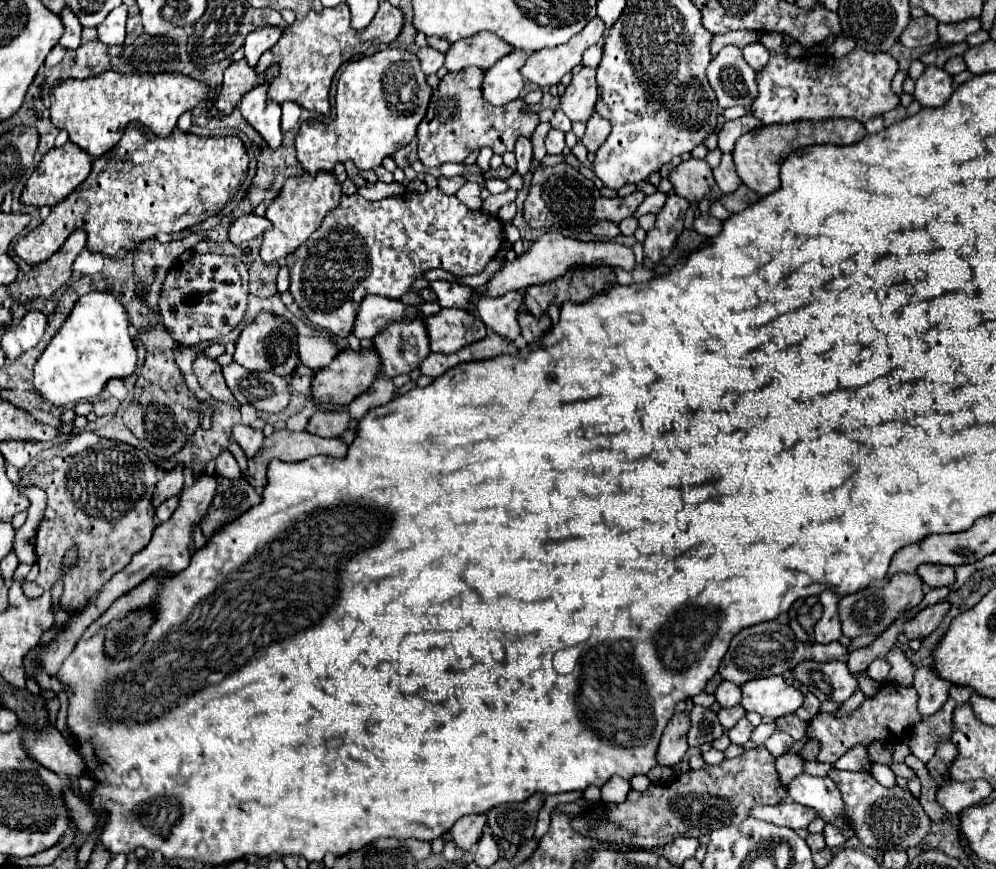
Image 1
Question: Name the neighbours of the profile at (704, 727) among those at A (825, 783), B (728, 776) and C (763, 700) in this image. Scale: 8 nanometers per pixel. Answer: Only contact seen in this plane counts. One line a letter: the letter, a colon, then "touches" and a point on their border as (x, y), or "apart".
A: apart
B: apart
C: apart

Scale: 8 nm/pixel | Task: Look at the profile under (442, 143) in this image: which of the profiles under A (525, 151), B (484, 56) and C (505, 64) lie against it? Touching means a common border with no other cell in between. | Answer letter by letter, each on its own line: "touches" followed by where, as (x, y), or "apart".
A: touches (517, 141)
B: touches (468, 67)
C: touches (488, 101)

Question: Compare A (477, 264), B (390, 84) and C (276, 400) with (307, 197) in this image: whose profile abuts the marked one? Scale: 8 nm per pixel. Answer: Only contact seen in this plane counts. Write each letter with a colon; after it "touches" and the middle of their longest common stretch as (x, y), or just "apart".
A: touches (314, 230)
B: touches (317, 173)
C: apart

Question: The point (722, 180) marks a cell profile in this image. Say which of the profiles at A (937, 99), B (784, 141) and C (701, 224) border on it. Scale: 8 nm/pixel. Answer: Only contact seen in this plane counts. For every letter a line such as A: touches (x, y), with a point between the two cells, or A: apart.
A: apart
B: touches (735, 168)
C: apart

